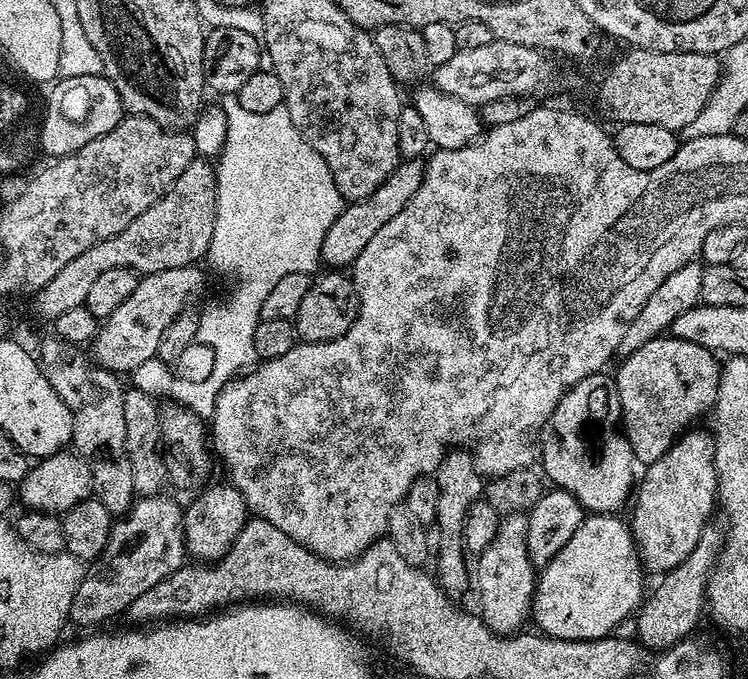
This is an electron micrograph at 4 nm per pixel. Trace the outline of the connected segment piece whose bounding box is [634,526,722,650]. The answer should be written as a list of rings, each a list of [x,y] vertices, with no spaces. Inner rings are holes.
[[[706,526],[698,538],[698,546],[690,550],[690,554],[678,566],[674,566],[669,572],[663,573],[656,584],[656,589],[647,593],[646,599],[641,603],[635,613],[636,620],[635,639],[645,649],[663,650],[674,646],[679,640],[693,635],[697,631],[696,623],[706,612],[708,598],[708,579],[712,573],[712,567],[716,559],[720,557],[722,547],[721,529]]]

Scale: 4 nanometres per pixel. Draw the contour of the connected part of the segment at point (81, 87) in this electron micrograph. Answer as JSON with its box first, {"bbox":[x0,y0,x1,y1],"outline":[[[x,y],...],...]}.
{"bbox":[39,74,126,158],"outline":[[[103,74],[86,78],[60,78],[51,88],[52,93],[47,93],[46,96],[39,145],[48,158],[74,154],[82,146],[86,146],[86,142],[94,142],[94,138],[102,138],[102,134],[114,130],[114,126],[118,126],[118,122],[126,115],[118,90]]]}

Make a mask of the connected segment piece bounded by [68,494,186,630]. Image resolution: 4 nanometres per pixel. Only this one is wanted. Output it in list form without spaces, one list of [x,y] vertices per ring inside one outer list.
[[[168,494],[158,496],[140,496],[128,509],[123,518],[117,519],[112,526],[112,533],[104,547],[104,553],[97,560],[91,561],[90,567],[85,571],[82,582],[74,594],[74,602],[70,602],[69,621],[74,625],[81,624],[84,630],[92,630],[103,620],[111,616],[127,613],[130,602],[138,598],[138,594],[146,594],[150,586],[162,582],[174,570],[178,570],[186,563],[184,550],[184,514],[181,505],[176,505]]]

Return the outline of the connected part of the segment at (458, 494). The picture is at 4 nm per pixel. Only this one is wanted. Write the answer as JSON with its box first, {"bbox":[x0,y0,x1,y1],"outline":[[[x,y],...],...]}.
{"bbox":[435,450,485,598],"outline":[[[449,450],[435,472],[438,482],[438,514],[435,531],[440,531],[440,553],[436,556],[438,583],[449,597],[457,598],[470,588],[470,564],[467,564],[464,551],[464,523],[468,508],[484,495],[485,477],[476,469],[476,462],[467,450]]]}

